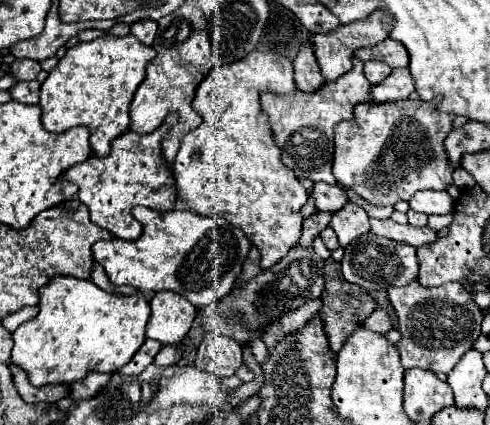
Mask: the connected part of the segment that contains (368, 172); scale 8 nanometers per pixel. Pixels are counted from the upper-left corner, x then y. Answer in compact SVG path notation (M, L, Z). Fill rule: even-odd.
M435 96L431 102L395 100L383 104L357 104L355 120L341 122L334 135L333 176L337 182L377 206L393 206L399 200L409 200L419 190L445 190L453 184L453 168L445 156L443 140L453 130L451 124L455 116L439 112L439 102L441 96ZM383 156L397 156L397 162L405 162L409 172L405 176L387 172L377 174L377 170L389 170L383 166Z

